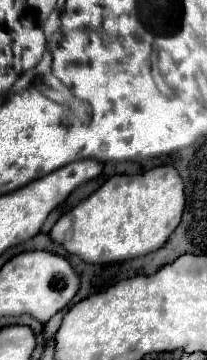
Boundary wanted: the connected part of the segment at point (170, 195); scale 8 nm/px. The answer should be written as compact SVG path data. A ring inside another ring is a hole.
M160 166L138 176L112 176L92 196L64 214L50 238L88 264L110 264L146 256L162 248L184 212L184 182L176 168Z

